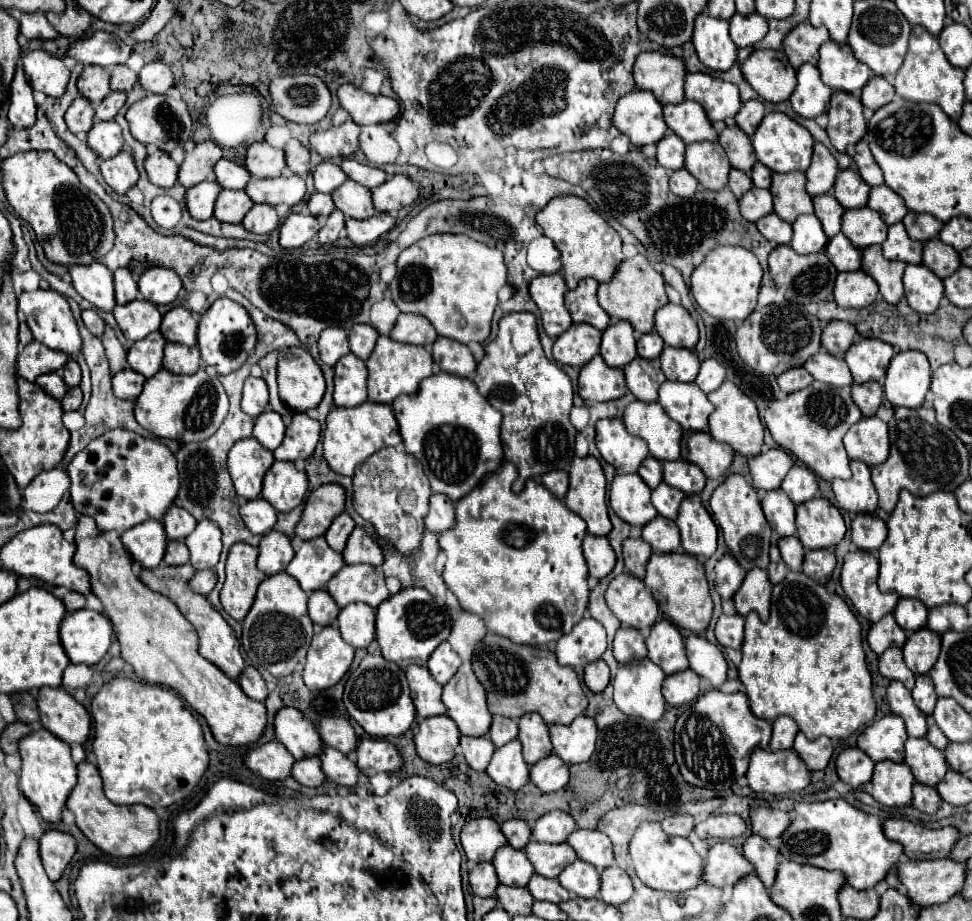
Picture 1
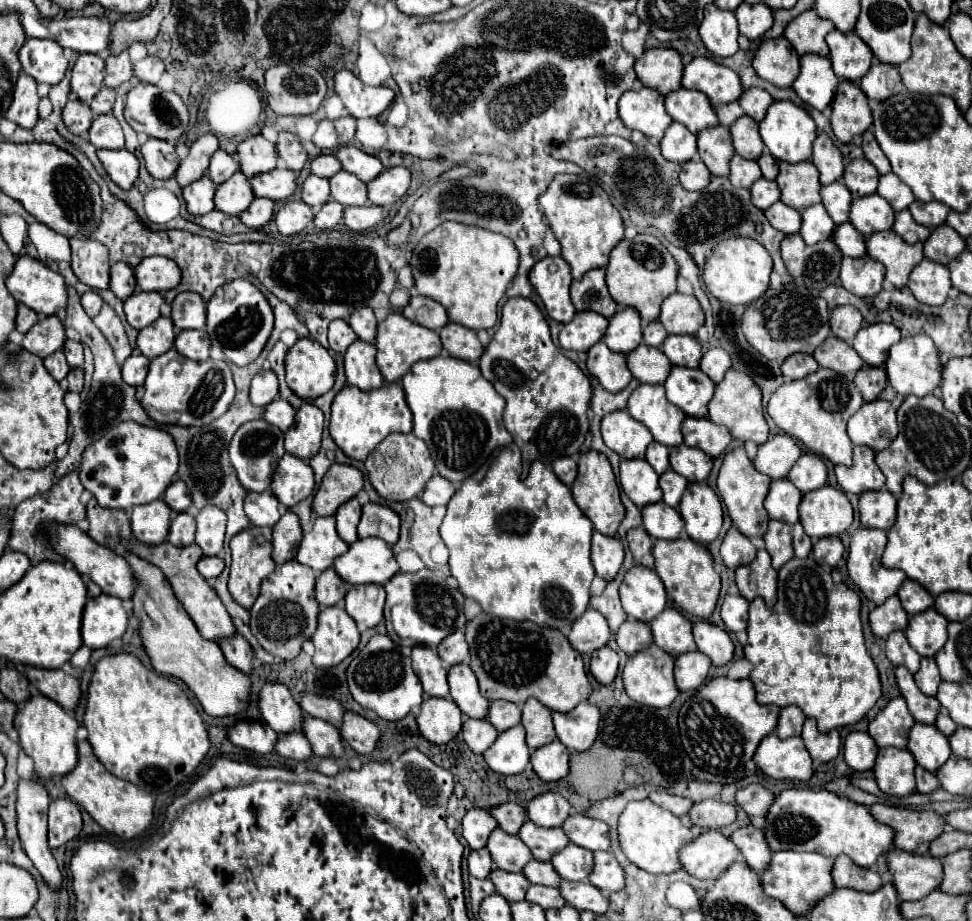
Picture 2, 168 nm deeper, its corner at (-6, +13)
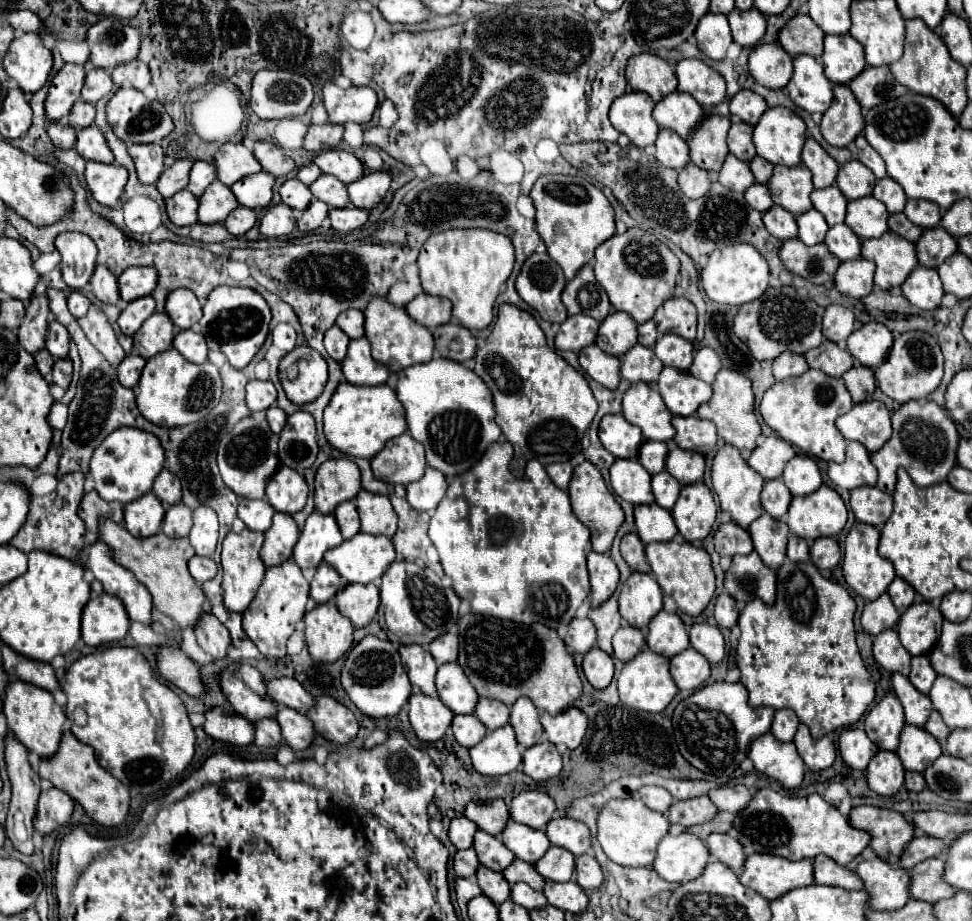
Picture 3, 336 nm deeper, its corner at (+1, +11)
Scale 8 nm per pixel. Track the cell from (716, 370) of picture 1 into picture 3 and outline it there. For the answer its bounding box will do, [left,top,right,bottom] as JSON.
[689,347,721,383]

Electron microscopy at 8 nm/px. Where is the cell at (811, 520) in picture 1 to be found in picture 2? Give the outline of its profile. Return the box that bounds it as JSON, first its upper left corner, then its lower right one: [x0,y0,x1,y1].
[800,487,854,539]

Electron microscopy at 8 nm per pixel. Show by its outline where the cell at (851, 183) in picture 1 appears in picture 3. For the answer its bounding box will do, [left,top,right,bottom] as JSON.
[837,159,877,201]

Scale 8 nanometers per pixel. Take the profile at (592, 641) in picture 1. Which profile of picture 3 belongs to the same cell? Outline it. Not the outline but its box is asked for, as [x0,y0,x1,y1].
[565,617,597,653]

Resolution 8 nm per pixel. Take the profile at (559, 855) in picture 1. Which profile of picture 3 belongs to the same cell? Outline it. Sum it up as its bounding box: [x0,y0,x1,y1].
[499,819,551,863]

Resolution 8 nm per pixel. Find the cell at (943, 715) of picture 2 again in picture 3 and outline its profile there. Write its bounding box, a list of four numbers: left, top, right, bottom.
[925,711,949,745]

